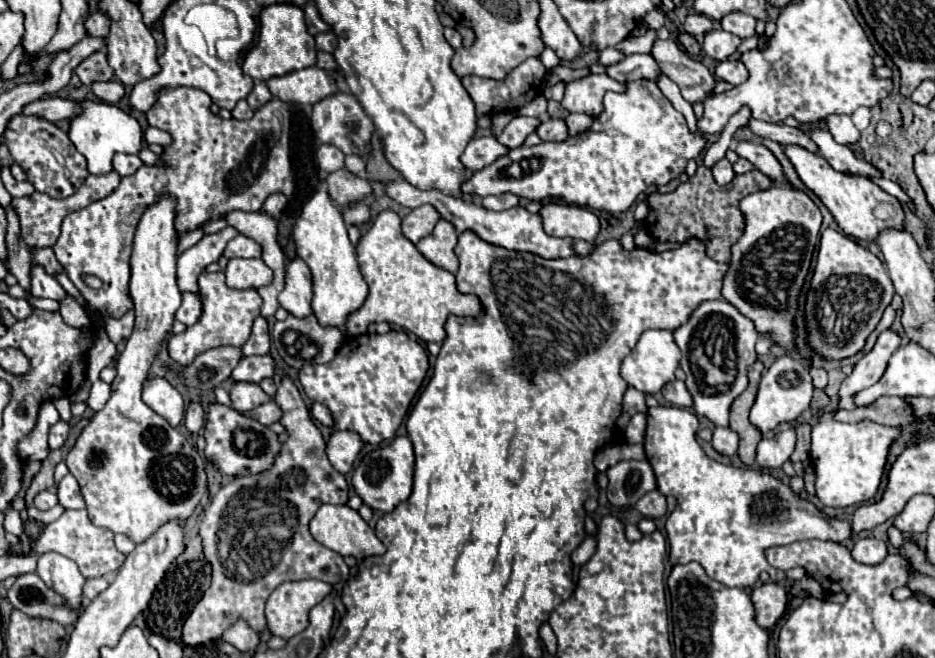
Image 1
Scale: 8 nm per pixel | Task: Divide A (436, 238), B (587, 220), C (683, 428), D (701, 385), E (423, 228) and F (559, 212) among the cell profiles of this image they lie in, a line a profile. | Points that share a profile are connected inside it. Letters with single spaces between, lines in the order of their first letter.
A
B F
C
D
E

